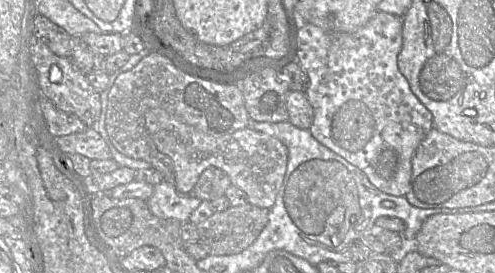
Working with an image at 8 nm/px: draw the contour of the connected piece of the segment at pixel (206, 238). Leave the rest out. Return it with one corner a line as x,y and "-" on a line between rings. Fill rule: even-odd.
247,202
240,206
230,206
222,212
213,213
197,225
197,243
208,255
225,256
242,252
252,245
268,223
269,209
260,208

